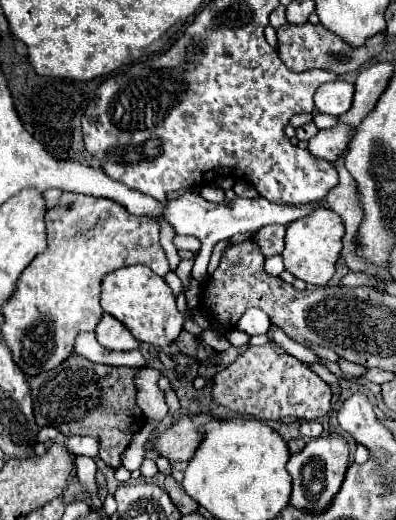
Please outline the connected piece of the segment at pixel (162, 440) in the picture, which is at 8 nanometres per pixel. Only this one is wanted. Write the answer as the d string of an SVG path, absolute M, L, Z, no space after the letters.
M187 414L155 440L155 450L171 462L191 460L203 440L203 426L215 420L211 414Z

